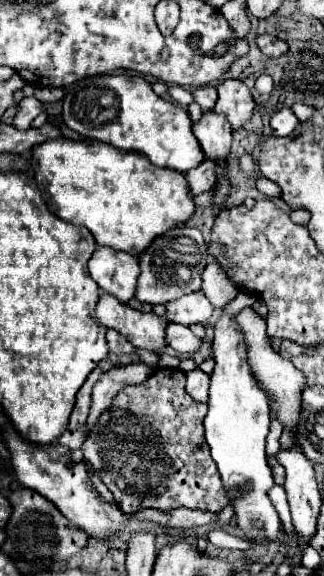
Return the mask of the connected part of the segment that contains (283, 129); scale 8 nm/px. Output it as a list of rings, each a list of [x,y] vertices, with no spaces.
[[[280,109],[280,111],[276,111],[276,113],[272,115],[272,119],[270,119],[272,135],[286,137],[286,135],[290,135],[290,133],[296,129],[298,123],[300,123],[300,121],[296,119],[296,115],[294,115],[290,109]]]

